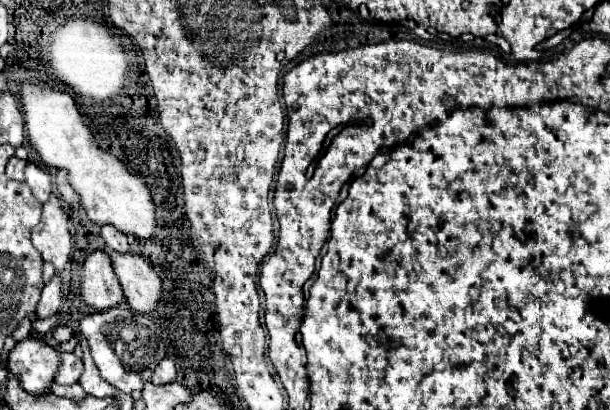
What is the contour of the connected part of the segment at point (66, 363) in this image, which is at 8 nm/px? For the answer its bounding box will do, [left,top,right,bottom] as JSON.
[56,354,82,384]

